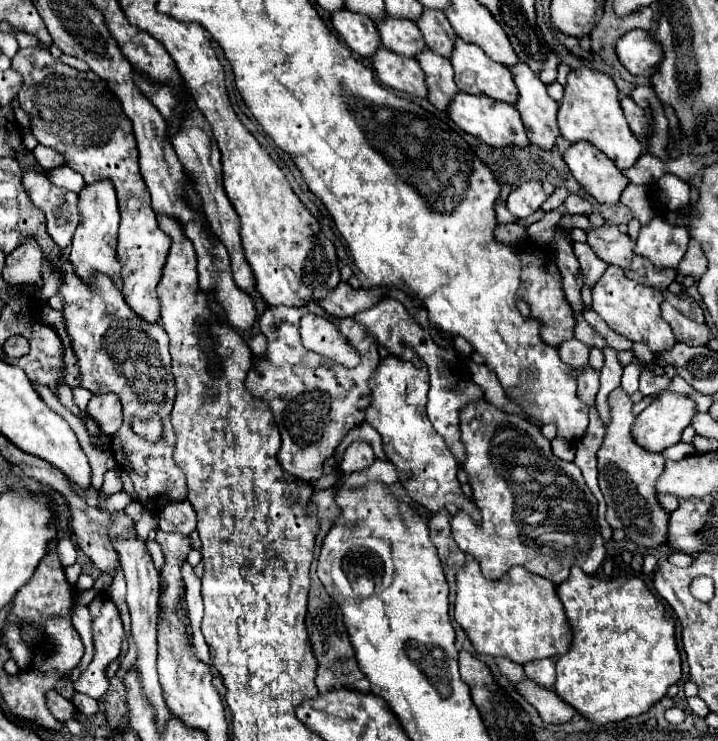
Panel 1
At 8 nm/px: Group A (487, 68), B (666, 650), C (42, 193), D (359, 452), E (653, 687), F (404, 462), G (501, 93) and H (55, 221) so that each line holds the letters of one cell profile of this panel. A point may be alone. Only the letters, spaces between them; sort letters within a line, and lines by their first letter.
A G
B E
C H
D
F

